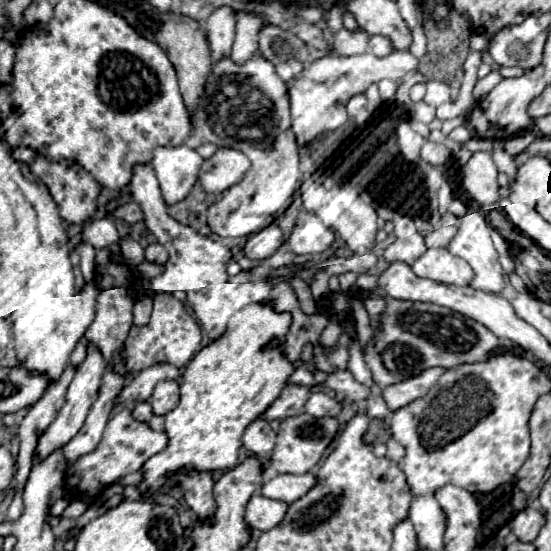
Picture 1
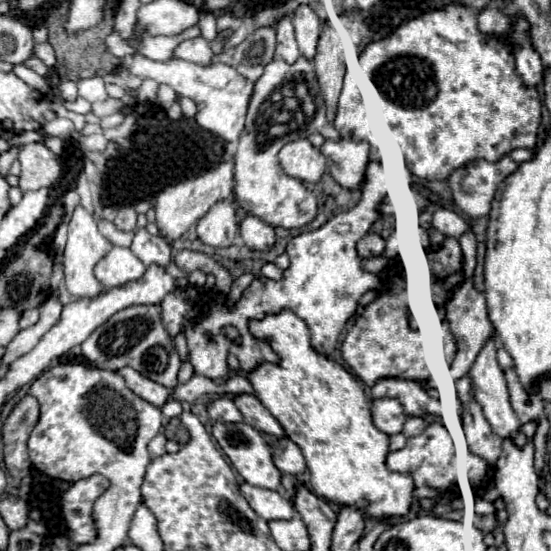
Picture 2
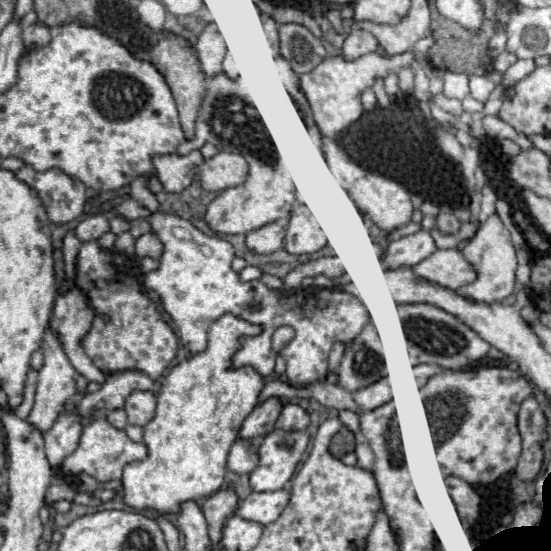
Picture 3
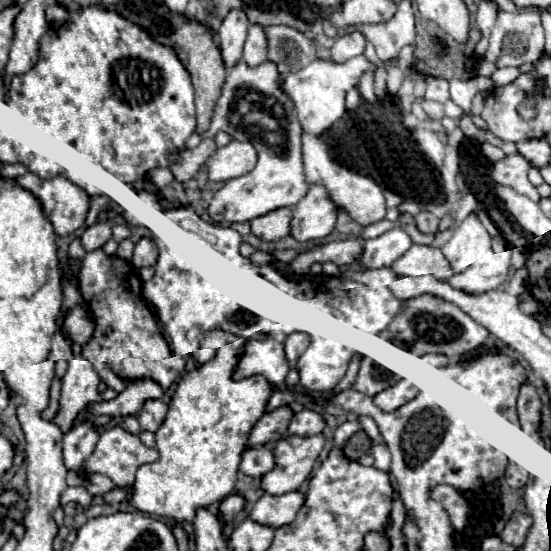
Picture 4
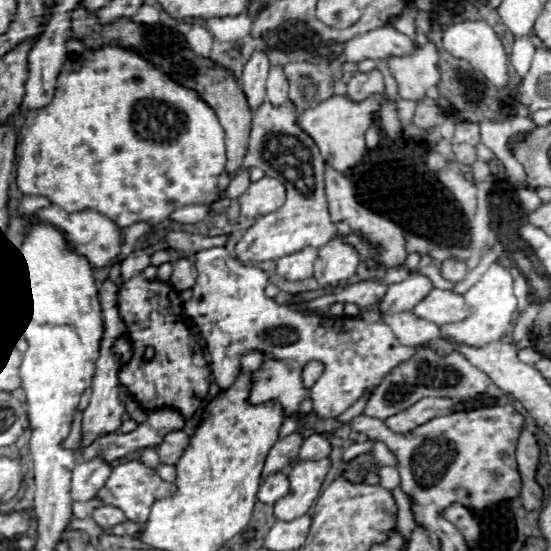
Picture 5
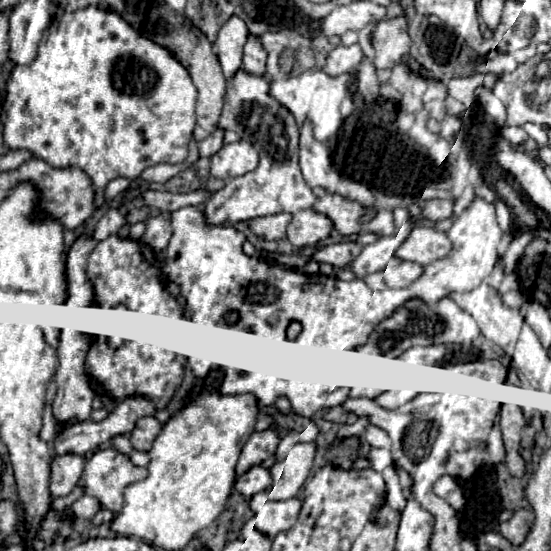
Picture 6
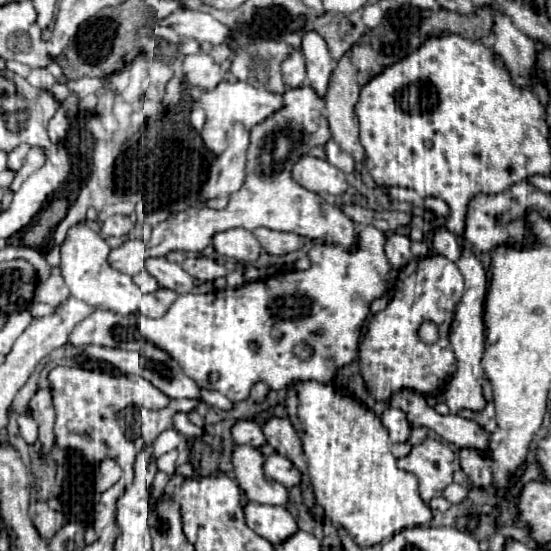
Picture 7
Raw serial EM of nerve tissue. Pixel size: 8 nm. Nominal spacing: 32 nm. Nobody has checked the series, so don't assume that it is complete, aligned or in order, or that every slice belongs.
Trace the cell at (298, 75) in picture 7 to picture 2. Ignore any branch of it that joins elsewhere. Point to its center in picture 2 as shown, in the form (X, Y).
(285, 49)

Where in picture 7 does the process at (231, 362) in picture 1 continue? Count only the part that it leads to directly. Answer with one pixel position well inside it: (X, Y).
(351, 468)

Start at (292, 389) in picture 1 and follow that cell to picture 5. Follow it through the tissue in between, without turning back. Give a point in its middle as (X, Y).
(285, 452)

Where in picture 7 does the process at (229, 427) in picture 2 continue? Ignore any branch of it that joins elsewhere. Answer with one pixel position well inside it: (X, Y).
(247, 461)

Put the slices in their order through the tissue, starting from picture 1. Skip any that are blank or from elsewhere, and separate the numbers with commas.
1, 2, 3, 4, 5, 6, 7

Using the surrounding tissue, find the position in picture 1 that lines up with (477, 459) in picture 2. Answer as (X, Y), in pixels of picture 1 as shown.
(86, 460)

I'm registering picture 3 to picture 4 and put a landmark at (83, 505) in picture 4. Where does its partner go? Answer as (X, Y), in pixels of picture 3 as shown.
(68, 504)

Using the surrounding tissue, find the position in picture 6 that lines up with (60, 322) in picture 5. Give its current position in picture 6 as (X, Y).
(23, 287)

